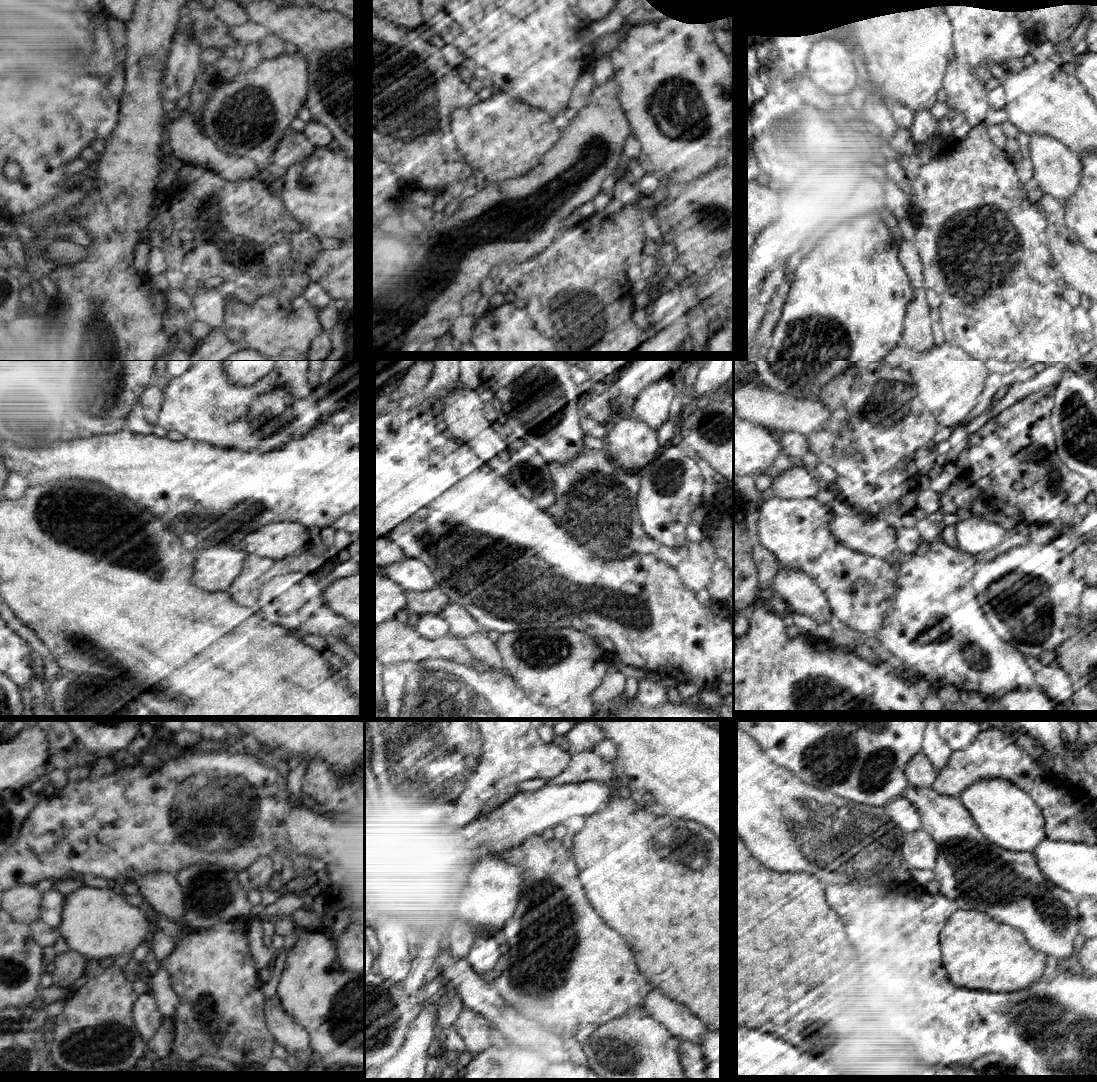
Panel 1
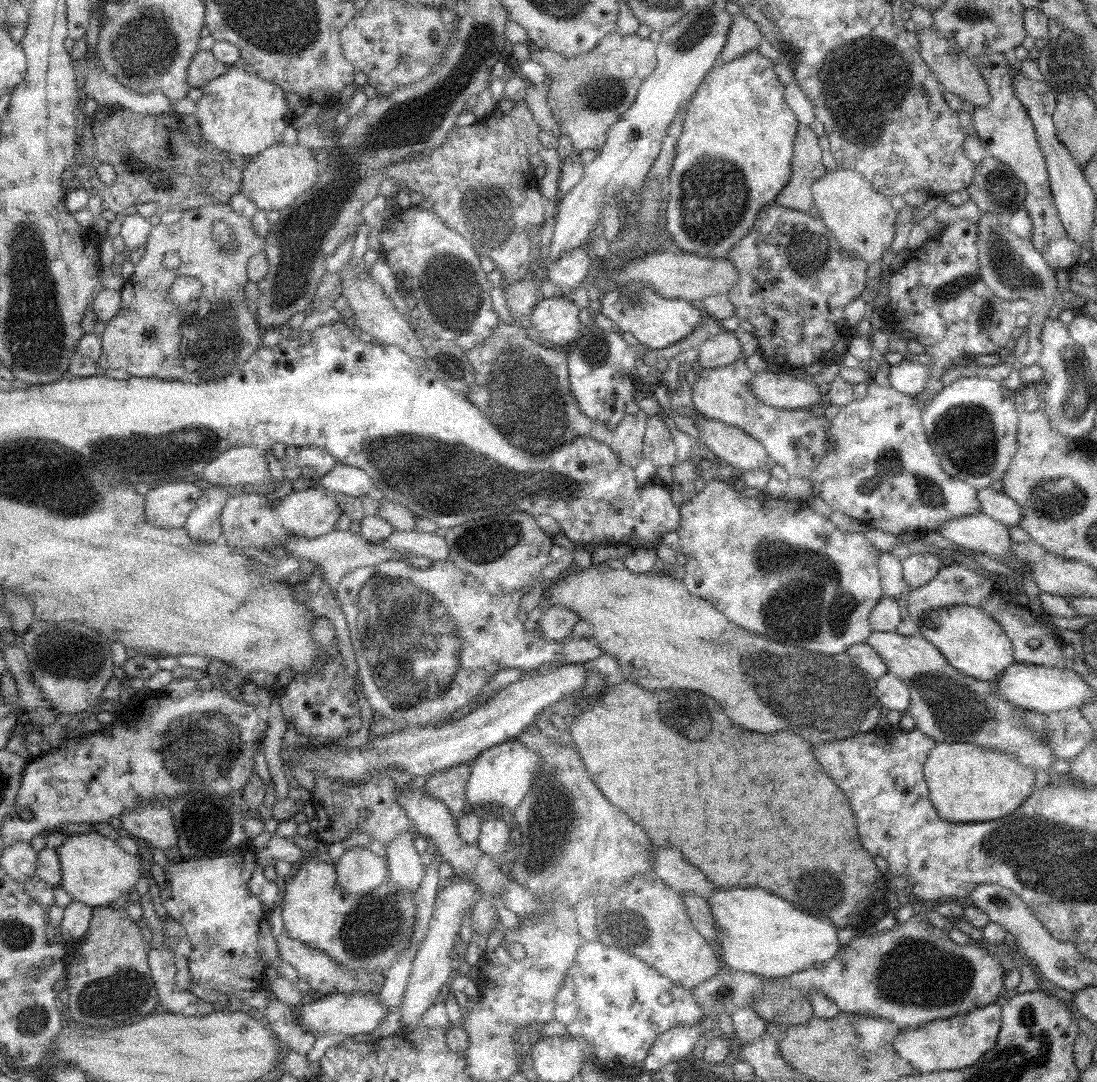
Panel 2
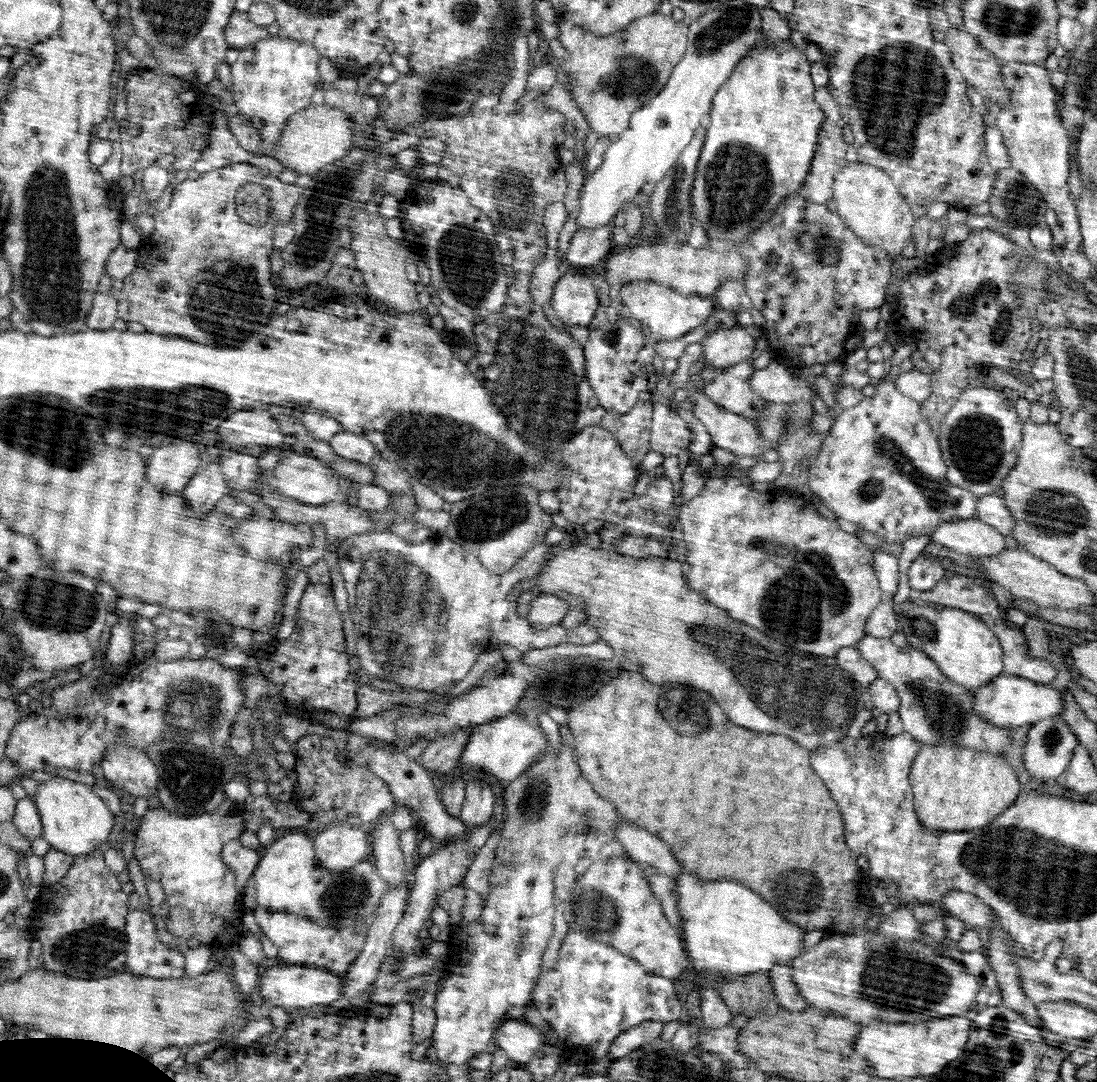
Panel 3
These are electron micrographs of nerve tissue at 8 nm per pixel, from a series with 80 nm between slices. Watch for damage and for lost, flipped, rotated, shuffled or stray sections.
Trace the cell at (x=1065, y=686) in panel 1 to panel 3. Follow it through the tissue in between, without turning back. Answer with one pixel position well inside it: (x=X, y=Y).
(x=991, y=509)

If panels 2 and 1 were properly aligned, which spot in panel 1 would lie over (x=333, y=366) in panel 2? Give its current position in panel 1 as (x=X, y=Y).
(x=410, y=456)

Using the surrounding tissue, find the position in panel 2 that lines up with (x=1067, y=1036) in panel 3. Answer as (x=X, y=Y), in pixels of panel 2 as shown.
(x=1096, y=1019)

